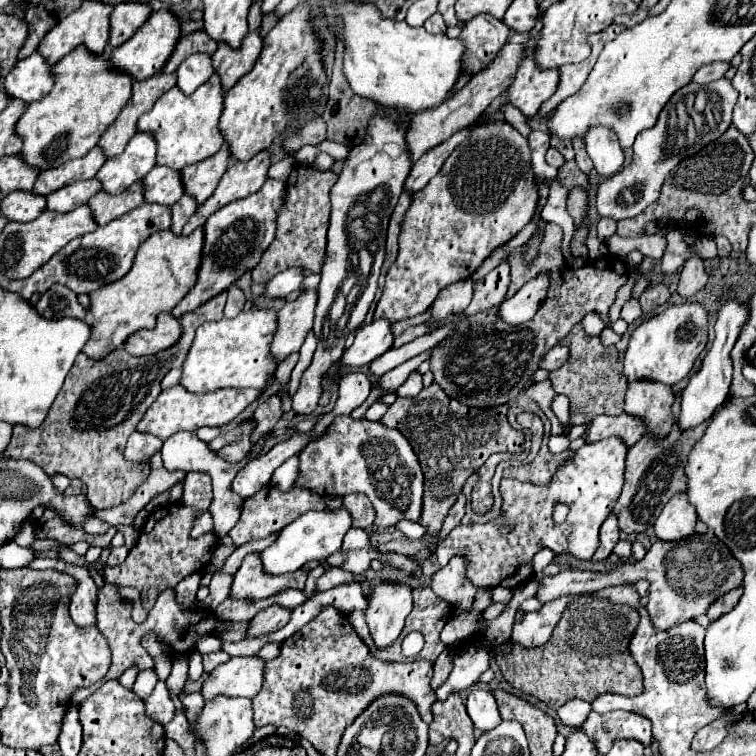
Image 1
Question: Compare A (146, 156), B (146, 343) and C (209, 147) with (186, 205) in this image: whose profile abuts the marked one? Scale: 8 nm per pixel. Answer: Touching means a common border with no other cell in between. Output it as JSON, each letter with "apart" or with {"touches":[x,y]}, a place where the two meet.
{"A":"apart","B":"apart","C":"apart"}

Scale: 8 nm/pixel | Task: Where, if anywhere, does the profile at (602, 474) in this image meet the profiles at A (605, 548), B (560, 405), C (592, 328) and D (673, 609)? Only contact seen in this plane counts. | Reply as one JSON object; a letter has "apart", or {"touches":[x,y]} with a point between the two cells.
{"A":{"touches":[599,534]},"B":"apart","C":"apart","D":{"touches":[536,552]}}

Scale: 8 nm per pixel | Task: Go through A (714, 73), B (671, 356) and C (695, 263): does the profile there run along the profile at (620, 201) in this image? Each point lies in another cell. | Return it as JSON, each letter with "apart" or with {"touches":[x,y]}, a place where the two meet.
{"A":{"touches":[707,83]},"B":"apart","C":"apart"}

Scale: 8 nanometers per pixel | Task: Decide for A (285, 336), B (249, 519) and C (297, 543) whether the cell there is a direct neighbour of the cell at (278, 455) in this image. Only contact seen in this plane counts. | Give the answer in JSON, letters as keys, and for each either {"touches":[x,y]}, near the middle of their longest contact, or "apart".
{"A":"apart","B":{"touches":[257,491]},"C":"apart"}

